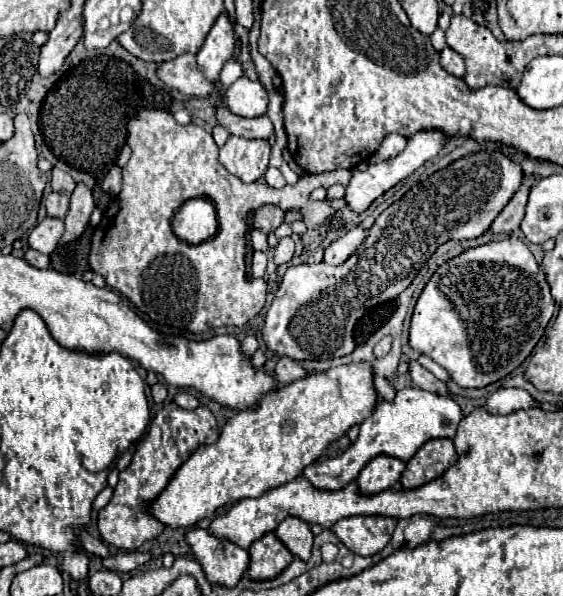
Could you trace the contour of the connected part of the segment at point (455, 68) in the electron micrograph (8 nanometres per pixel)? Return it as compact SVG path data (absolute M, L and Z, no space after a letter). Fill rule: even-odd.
M443 48L443 50L441 50L441 66L443 66L449 74L453 74L453 76L457 76L457 78L463 78L463 76L465 76L463 58L461 58L455 50L451 50L451 48Z

